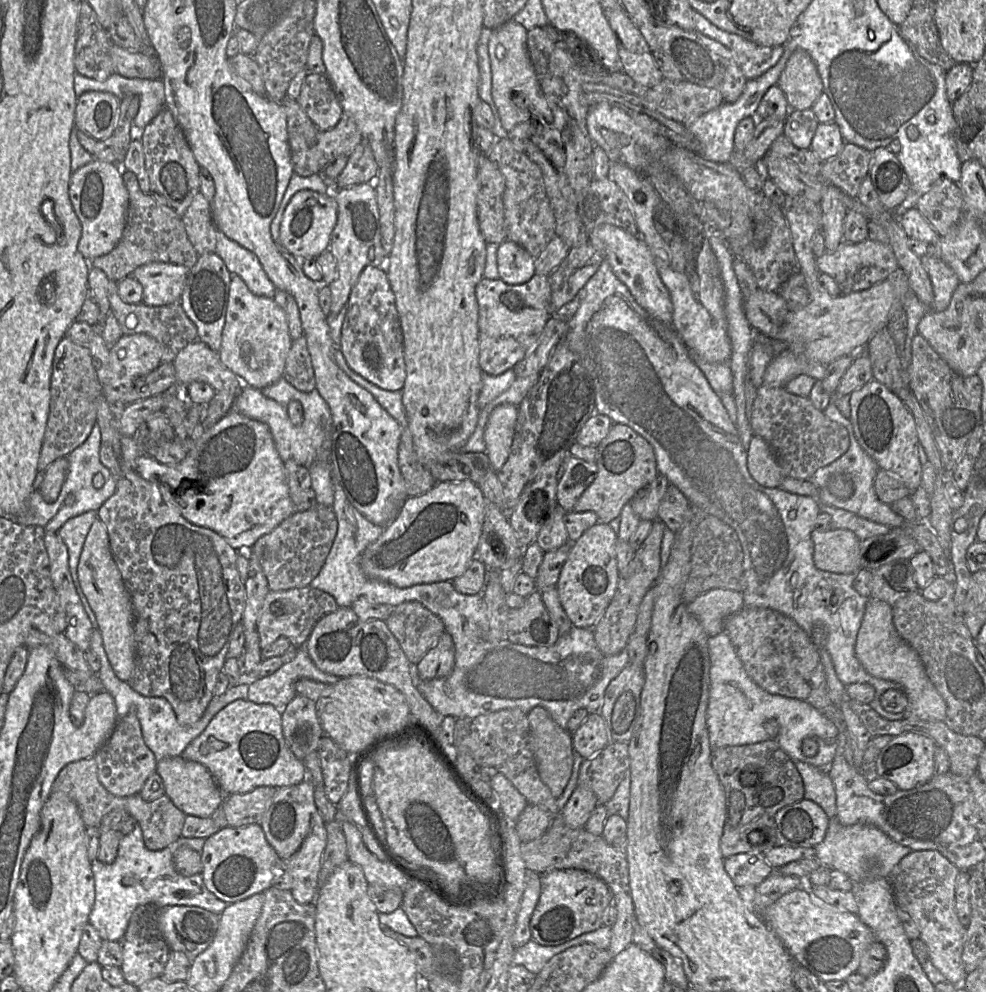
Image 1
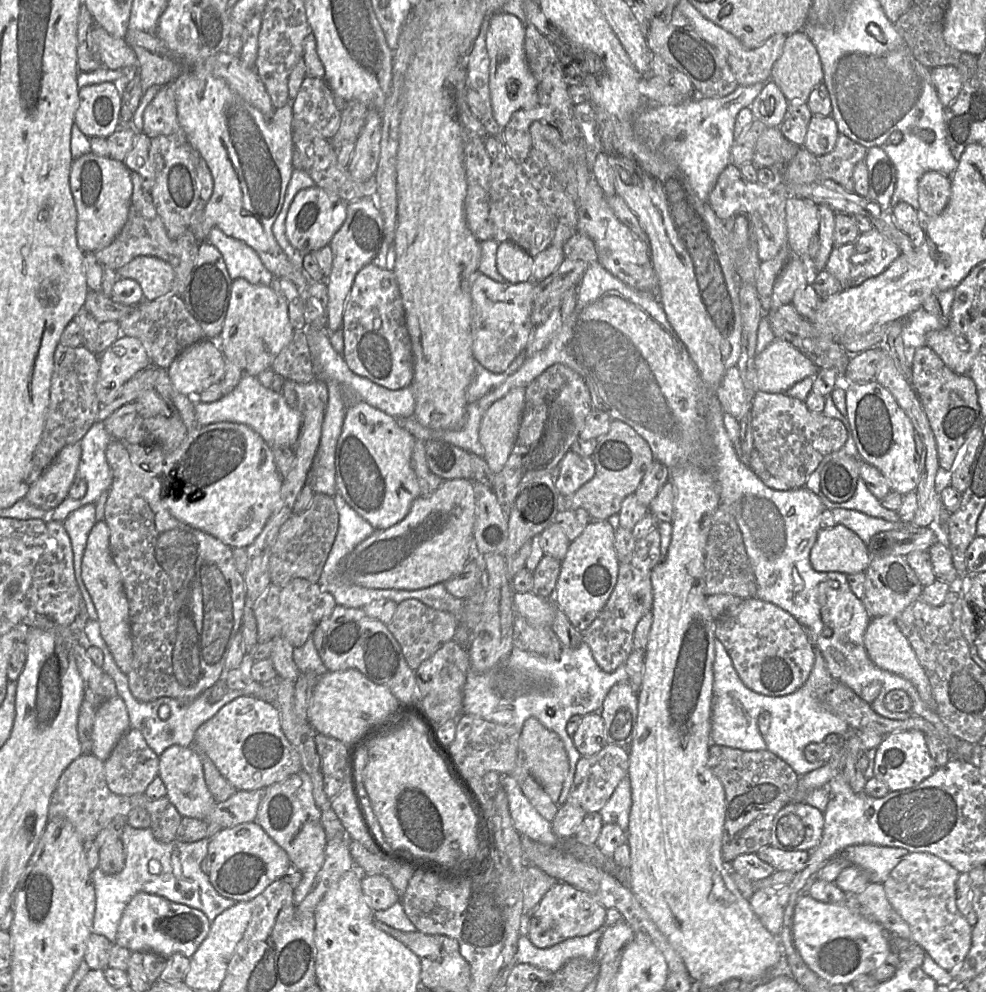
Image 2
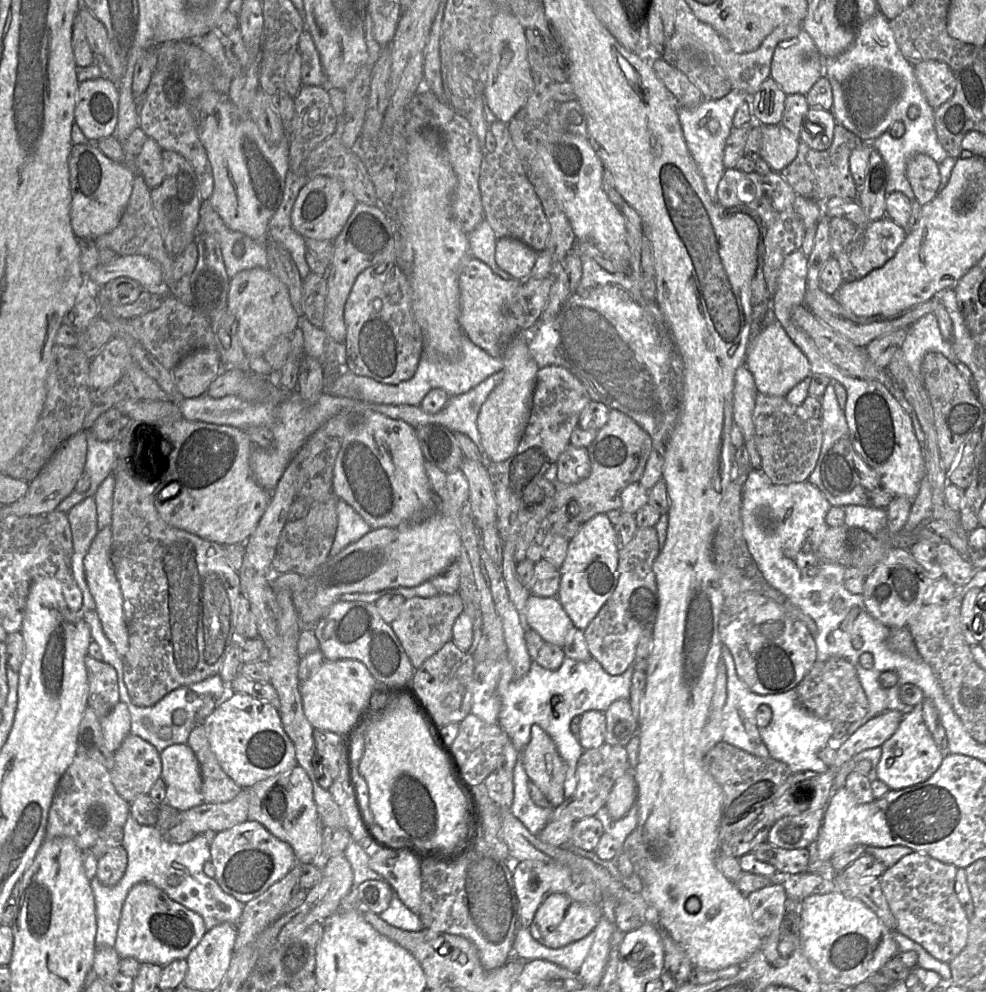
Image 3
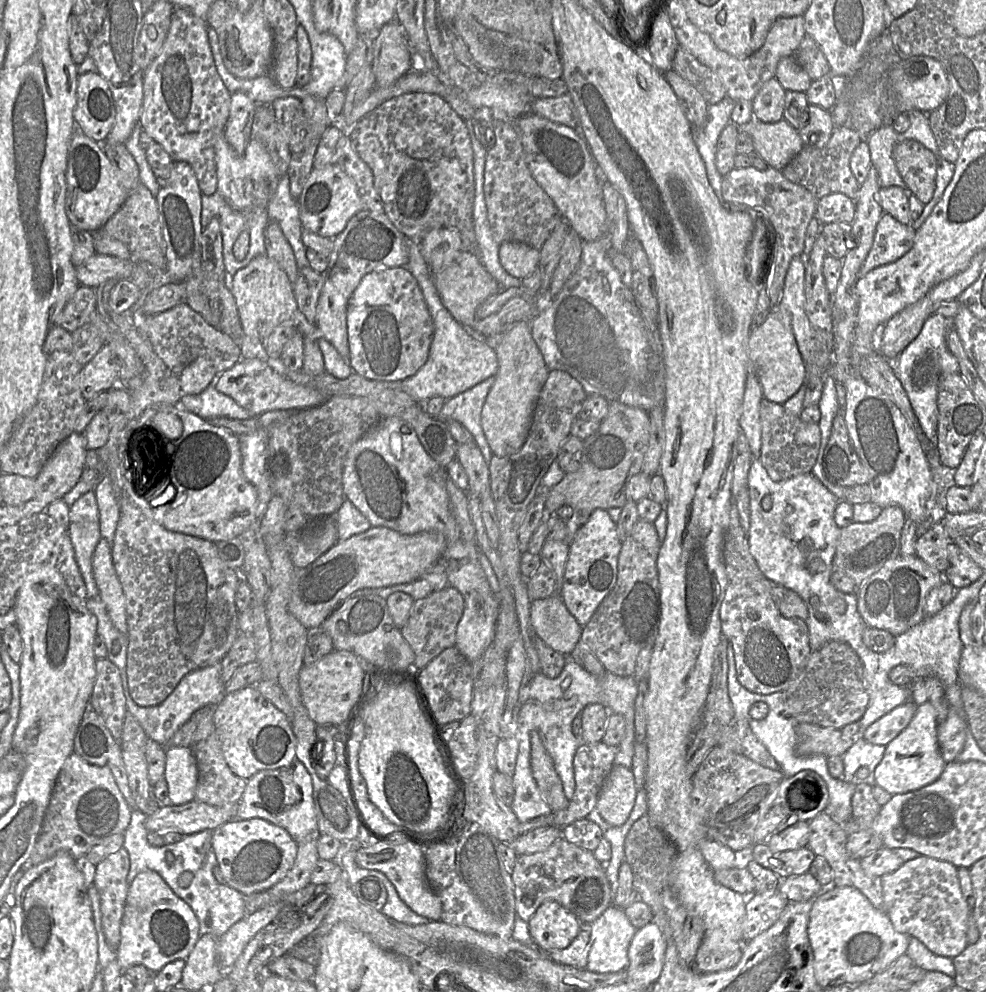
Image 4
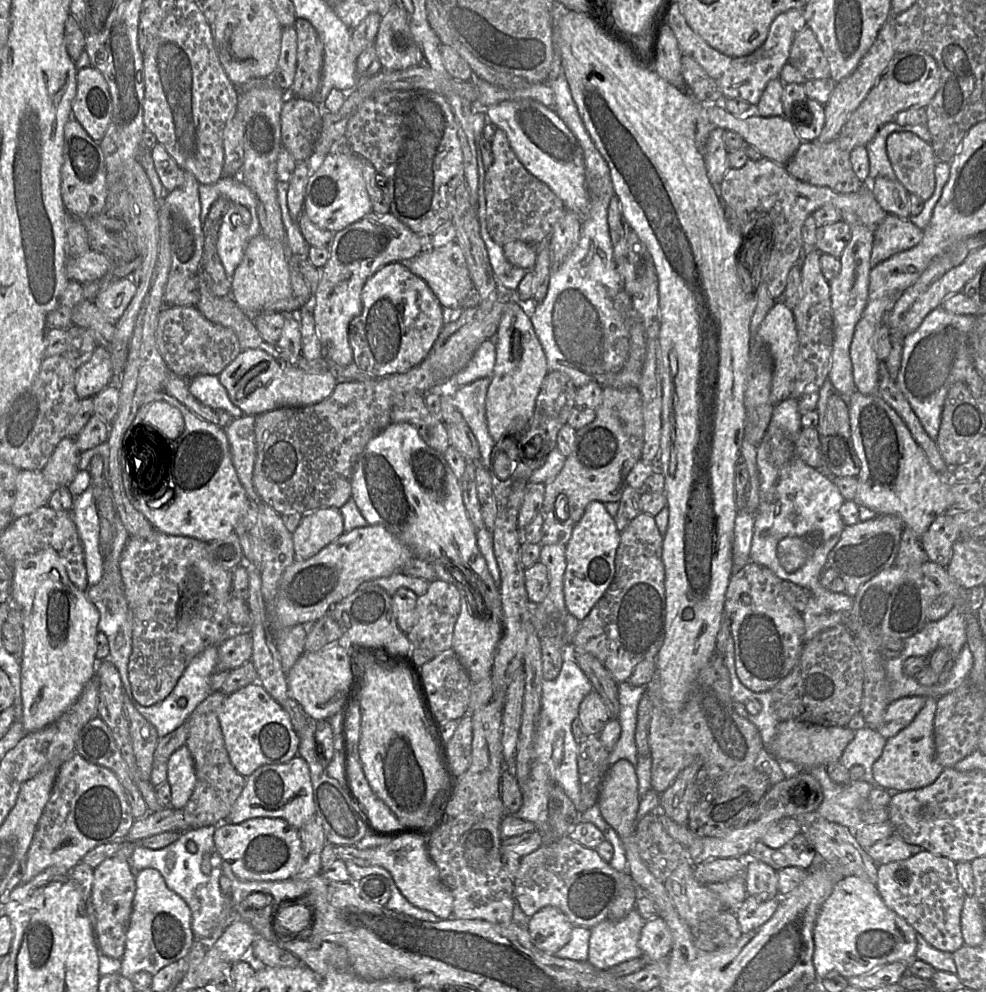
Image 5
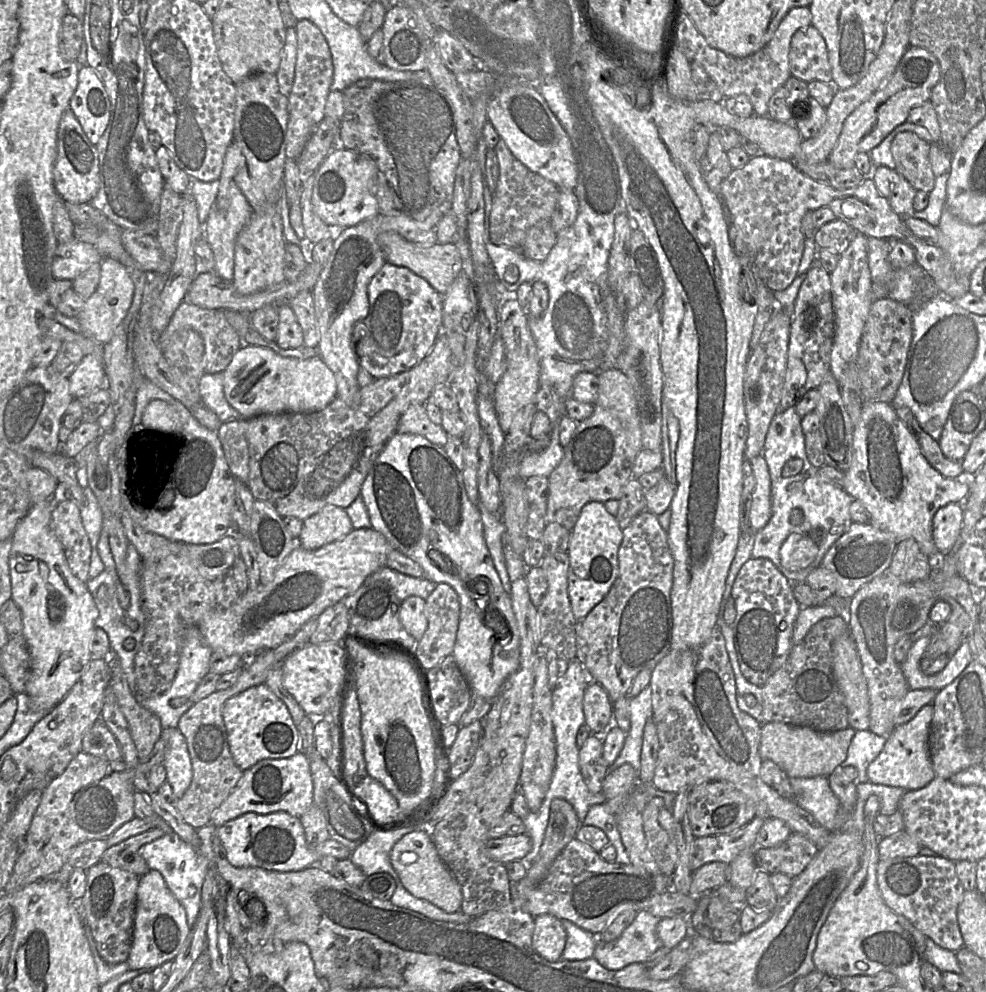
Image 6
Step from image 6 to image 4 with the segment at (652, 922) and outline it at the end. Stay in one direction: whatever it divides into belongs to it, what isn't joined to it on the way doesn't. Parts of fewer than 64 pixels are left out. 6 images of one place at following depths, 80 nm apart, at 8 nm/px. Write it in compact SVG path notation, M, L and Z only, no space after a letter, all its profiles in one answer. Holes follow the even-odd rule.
M611 905L588 927L591 937L585 969L595 973L625 970L628 947L637 929L623 909Z

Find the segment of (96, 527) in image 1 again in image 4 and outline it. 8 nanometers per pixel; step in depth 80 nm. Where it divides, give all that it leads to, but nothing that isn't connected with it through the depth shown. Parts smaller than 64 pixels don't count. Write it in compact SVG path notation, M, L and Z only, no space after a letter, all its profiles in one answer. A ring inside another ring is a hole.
M104 538L98 542L92 555L93 576L98 596L104 602L114 627L128 634L125 596L113 565L111 547Z

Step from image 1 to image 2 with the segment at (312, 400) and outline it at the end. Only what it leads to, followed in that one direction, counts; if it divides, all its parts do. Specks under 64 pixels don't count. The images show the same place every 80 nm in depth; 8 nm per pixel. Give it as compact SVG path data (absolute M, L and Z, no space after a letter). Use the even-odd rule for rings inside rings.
M265 370L257 377L243 374L238 385L228 394L217 401L205 403L193 399L195 417L199 425L209 425L218 422L234 422L245 424L257 432L271 447L295 448L303 423L303 412L306 404L312 397L320 397L327 405L328 390L326 382L314 379L310 383L296 384L295 392L298 403L289 405L282 392L272 389L275 373Z

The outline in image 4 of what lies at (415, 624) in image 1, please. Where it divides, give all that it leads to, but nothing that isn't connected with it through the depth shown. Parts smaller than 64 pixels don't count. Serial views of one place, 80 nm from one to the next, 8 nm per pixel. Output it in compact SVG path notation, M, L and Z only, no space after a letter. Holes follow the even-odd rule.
M447 586L422 599L417 599L411 608L407 623L401 628L401 634L415 654L414 667L423 669L443 650L455 646L456 629L464 610L464 598L454 587Z

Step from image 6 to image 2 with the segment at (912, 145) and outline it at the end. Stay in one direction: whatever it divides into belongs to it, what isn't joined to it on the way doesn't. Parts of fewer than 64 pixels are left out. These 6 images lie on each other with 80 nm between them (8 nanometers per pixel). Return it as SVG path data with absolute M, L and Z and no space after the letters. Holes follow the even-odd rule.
M935 171L922 175L918 183L919 210L923 218L939 215L948 204L951 195L951 181Z

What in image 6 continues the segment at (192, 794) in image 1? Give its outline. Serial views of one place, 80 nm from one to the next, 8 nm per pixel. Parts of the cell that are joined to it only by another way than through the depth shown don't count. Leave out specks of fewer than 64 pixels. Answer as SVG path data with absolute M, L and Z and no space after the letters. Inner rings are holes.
M177 727L163 729L161 738L165 742L162 764L166 770L166 782L170 784L177 800L183 796L192 780L192 764L187 743Z

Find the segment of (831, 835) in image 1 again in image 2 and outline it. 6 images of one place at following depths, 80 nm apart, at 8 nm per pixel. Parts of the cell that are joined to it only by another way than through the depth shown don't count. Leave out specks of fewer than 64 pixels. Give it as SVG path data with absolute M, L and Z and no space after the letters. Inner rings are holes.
M862 844L848 847L840 855L849 864L864 870L870 883L883 883L893 868L909 853L904 848Z

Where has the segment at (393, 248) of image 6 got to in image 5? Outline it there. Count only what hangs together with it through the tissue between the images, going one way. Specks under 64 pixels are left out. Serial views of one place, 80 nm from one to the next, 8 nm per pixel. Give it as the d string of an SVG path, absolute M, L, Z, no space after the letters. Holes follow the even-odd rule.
M456 242L440 248L429 247L401 263L427 283L448 312L479 305L480 300L471 280L464 253Z

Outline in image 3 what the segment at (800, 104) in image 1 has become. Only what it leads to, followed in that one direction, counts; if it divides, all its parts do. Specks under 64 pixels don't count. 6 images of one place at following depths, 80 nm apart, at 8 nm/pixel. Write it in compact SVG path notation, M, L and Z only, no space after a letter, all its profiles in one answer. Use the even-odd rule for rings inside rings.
M805 30L776 48L770 77L786 95L806 96L823 75L824 58Z

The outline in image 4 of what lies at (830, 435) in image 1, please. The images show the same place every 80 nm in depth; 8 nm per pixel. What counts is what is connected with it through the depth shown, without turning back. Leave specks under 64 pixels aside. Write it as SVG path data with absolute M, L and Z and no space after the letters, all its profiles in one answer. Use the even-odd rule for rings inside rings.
M765 398L760 403L760 422L760 460L773 481L783 481L812 471L821 442L818 423L804 422L800 416L788 413L783 404Z

